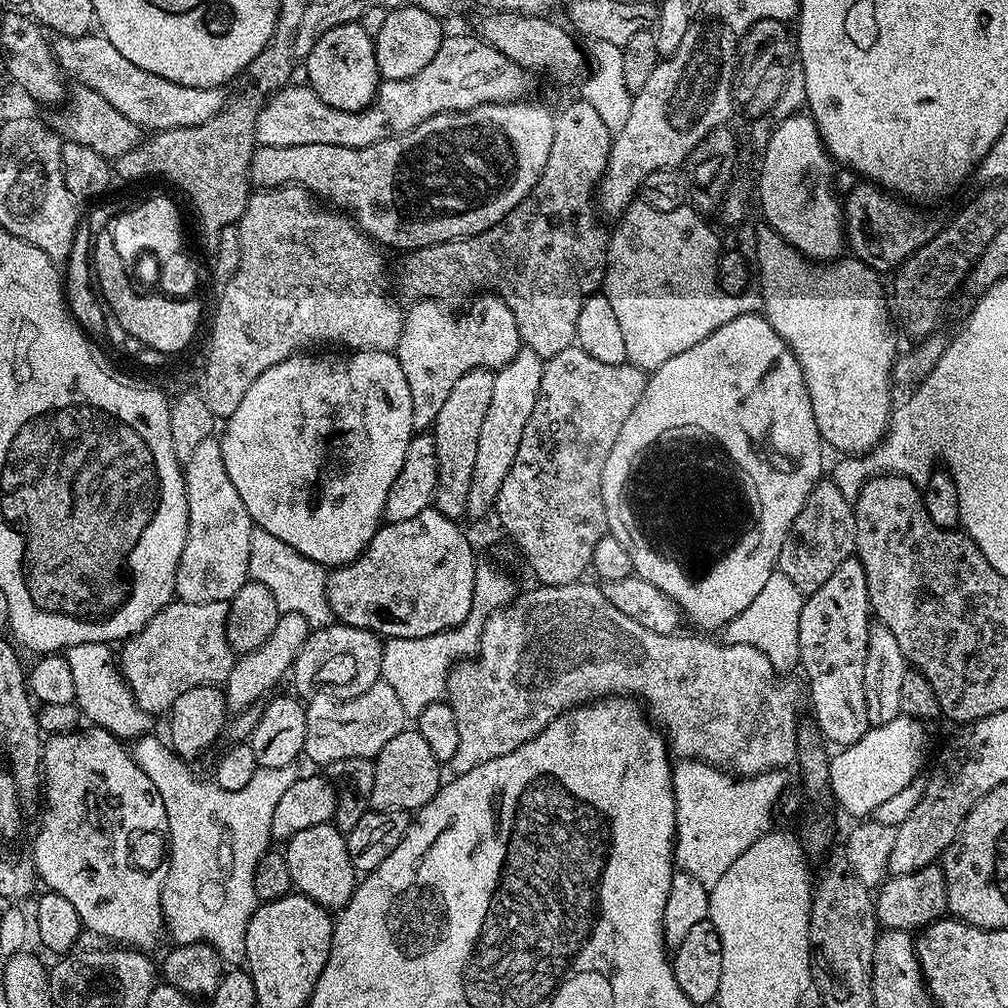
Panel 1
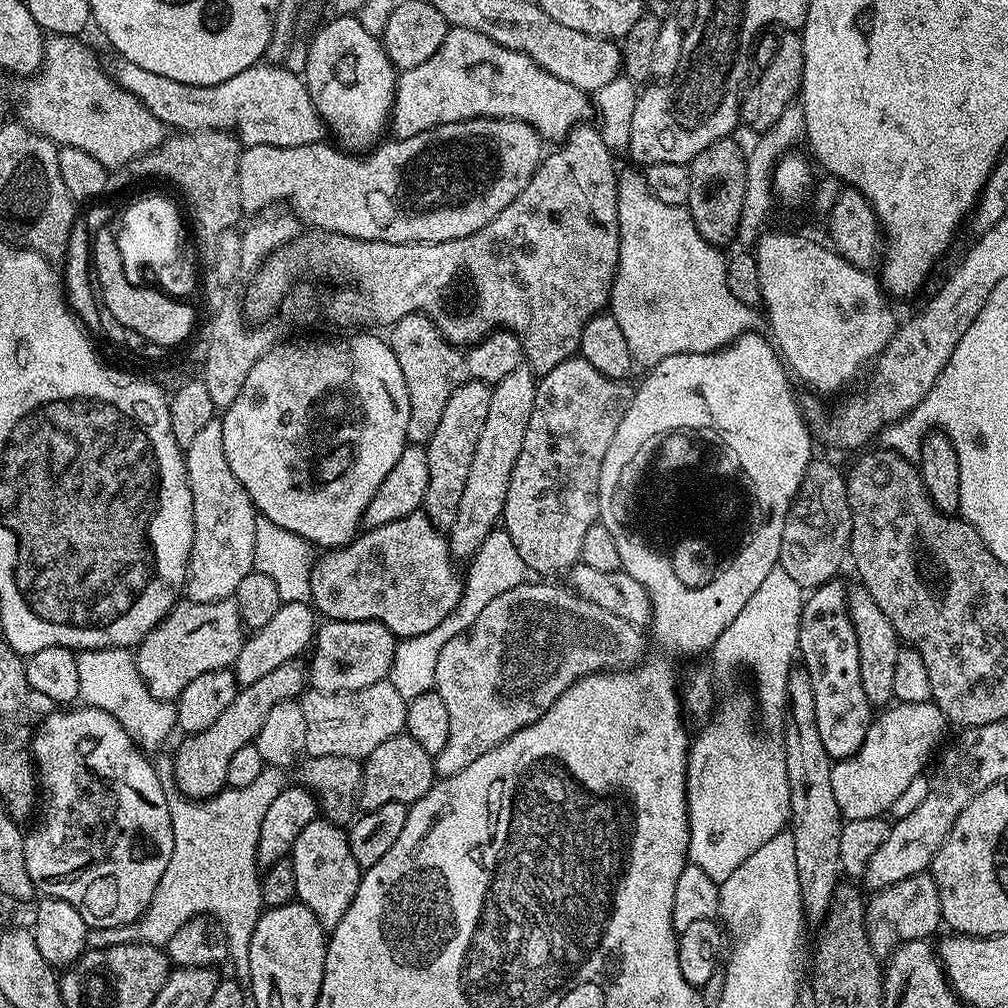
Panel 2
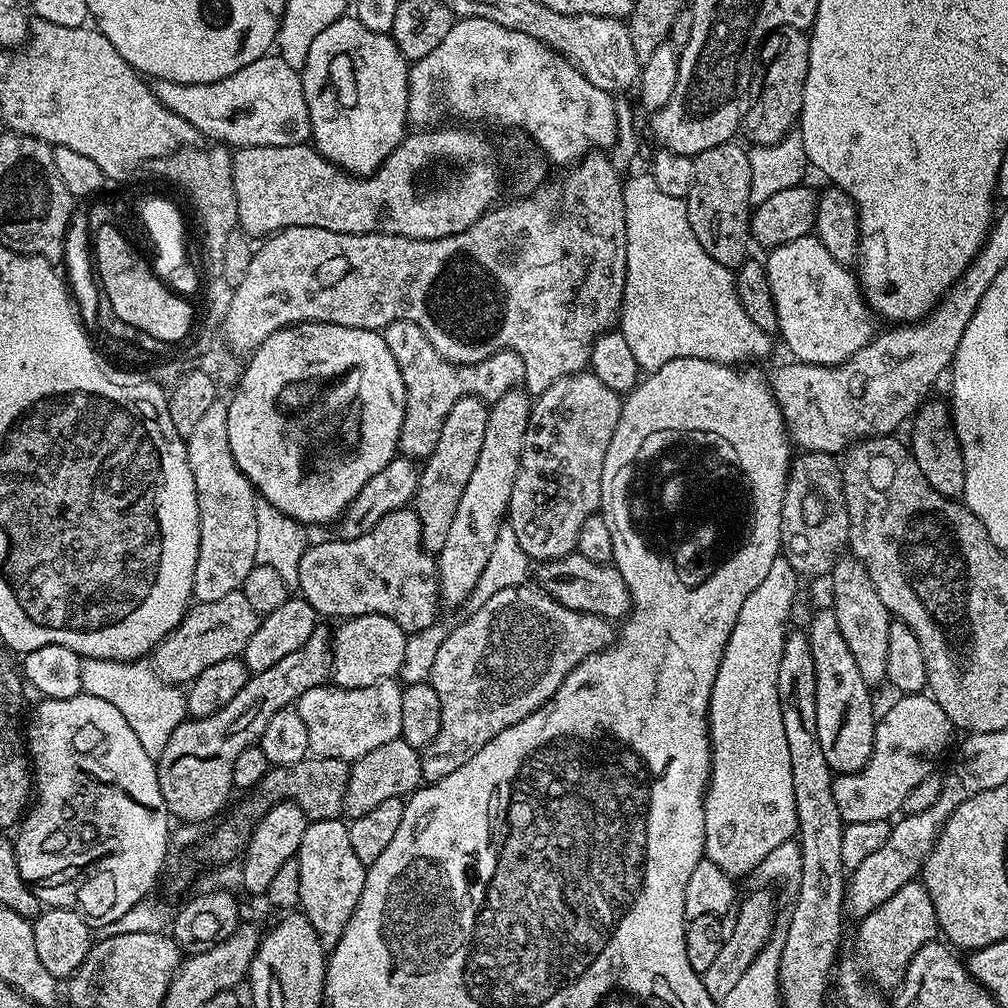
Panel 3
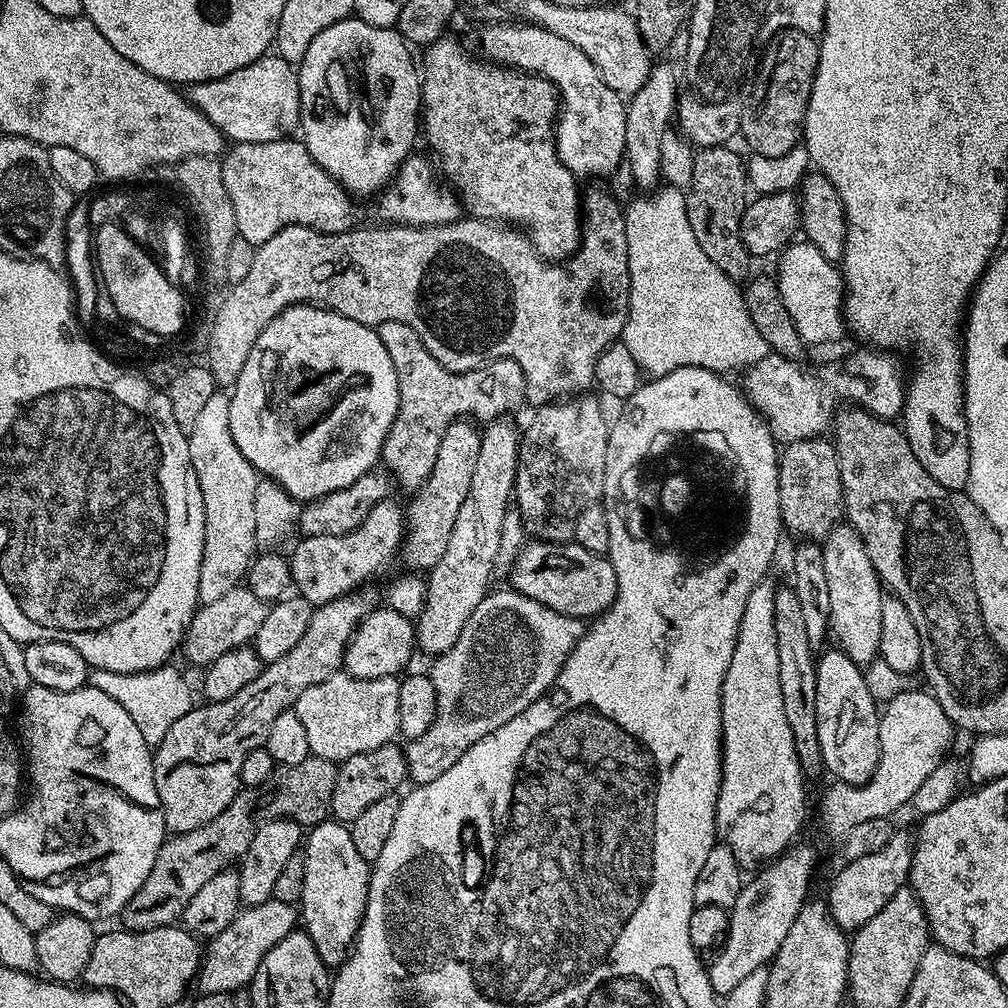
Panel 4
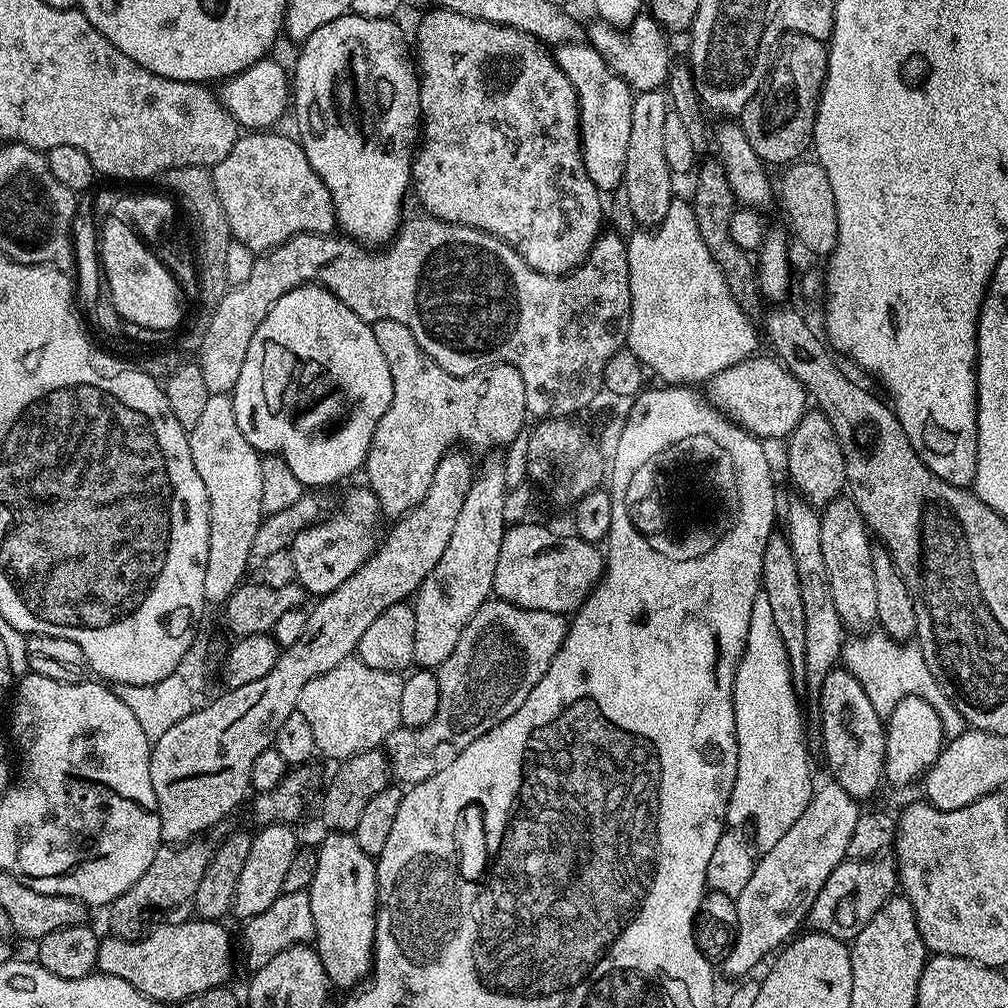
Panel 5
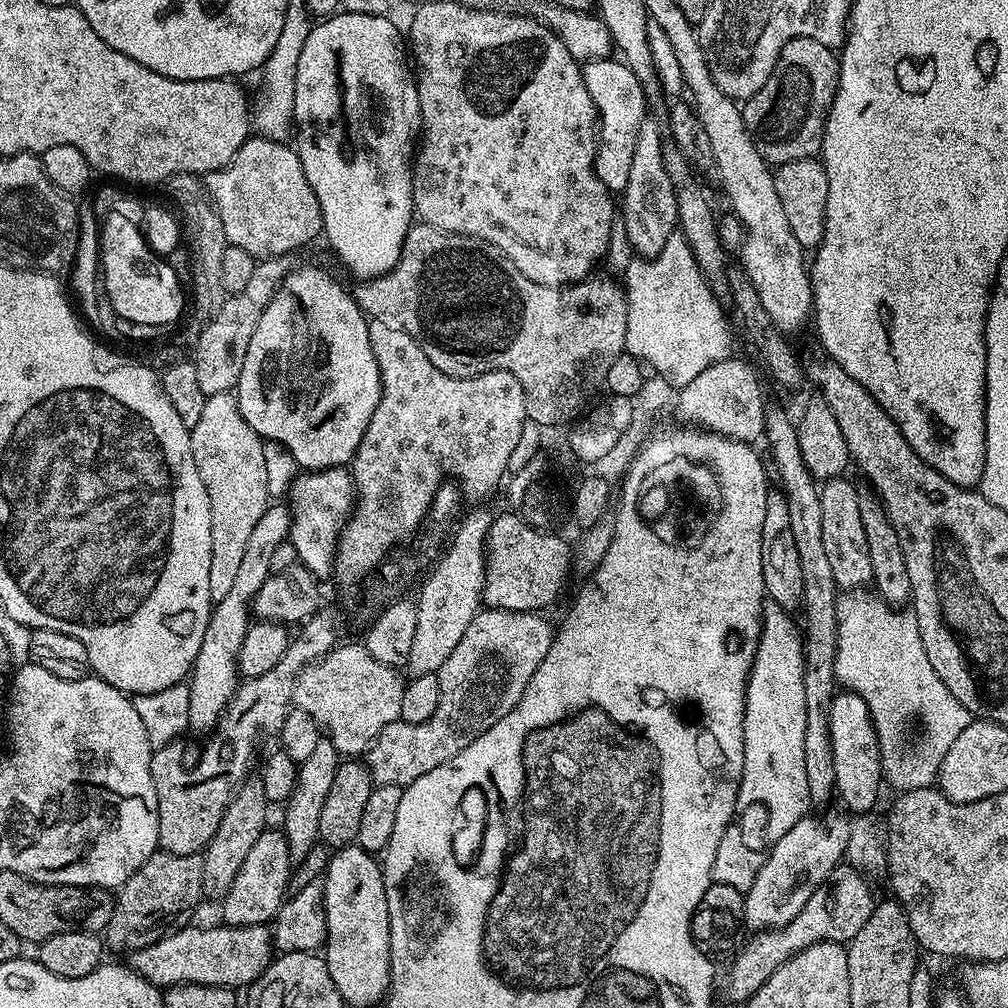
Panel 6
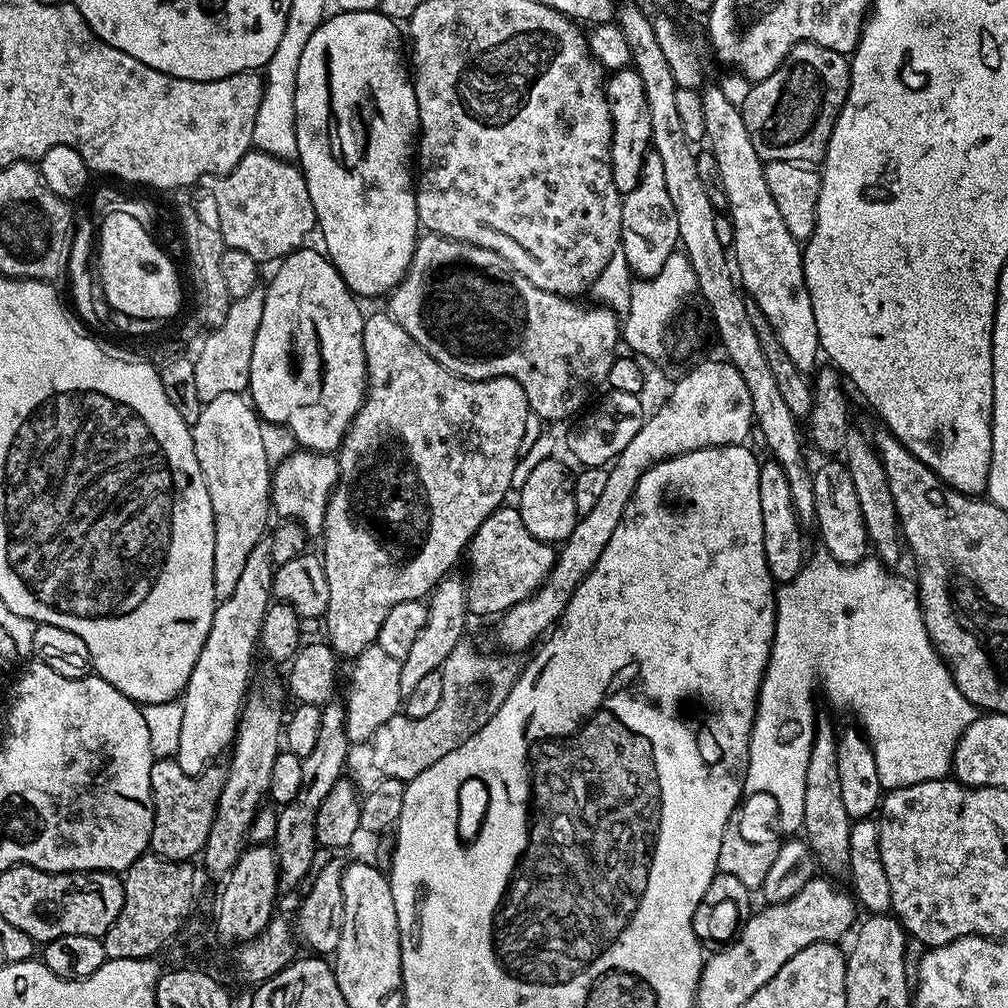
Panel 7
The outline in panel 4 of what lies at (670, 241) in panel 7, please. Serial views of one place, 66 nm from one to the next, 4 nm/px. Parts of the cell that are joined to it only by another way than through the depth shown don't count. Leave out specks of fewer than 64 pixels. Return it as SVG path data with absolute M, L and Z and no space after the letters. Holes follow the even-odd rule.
M666 62L653 67L642 90L638 90L626 104L626 146L624 159L630 162L630 174L634 174L637 189L652 190L661 183L660 143L662 134L669 131L671 122L678 112L678 77ZM656 184L656 185L655 185ZM648 188L648 189L644 189Z

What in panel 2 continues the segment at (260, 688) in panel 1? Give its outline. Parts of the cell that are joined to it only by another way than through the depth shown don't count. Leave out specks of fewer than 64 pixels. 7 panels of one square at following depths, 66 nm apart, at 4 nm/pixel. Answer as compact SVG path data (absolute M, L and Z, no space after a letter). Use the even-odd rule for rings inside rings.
M283 602L280 608L266 622L266 626L255 629L245 639L242 650L238 650L238 658L234 665L236 683L240 686L258 682L270 670L278 670L286 662L303 657L311 649L318 627L318 613L308 602Z

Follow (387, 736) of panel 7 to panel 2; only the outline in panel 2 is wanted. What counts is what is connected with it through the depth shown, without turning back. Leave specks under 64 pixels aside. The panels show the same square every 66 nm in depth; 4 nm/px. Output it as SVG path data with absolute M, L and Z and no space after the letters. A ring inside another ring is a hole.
M525 582L514 586L514 590L506 590L506 594L498 594L498 598L494 598L494 602L488 603L486 610L482 610L482 614L478 614L478 622L474 622L474 626L470 626L468 632L462 632L459 636L452 638L450 642L446 642L446 646L442 646L442 654L438 654L434 690L440 695L442 702L446 702L446 711L450 713L450 738L446 738L446 746L442 746L440 753L434 757L437 777L453 776L458 774L458 770L466 770L466 766L470 766L470 762L482 758L482 754L494 750L499 744L506 742L514 734L518 734L518 730L538 722L538 718L542 718L542 714L546 714L546 710L550 710L550 706L554 706L554 702L558 702L561 694L580 677L588 676L592 672L635 668L645 659L644 636L640 633L643 631L637 625L626 622L626 618L618 618L618 614L610 614L610 610L602 610L602 606L594 606L594 602L586 602L586 598L577 596L575 591L569 590L567 587L564 589L552 584L556 582L532 583Z

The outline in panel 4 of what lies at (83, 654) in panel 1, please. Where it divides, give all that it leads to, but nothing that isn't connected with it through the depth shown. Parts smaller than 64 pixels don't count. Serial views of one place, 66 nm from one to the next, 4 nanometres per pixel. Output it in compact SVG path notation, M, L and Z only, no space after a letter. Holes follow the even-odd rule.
M173 666L155 668L149 672L131 672L130 674L118 674L114 670L95 669L90 676L91 687L102 690L134 718L134 723L138 725L138 730L142 738L146 738L149 746L155 746L166 738L170 731L170 726L182 718L194 706L192 700L192 688L188 685L188 680Z

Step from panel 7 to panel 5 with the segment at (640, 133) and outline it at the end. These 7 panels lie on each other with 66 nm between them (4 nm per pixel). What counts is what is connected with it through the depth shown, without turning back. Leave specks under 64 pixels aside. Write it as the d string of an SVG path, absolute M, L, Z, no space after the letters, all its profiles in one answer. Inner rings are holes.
M587 42L559 45L554 59L576 91L580 103L580 153L584 156L586 174L601 193L607 194L624 182L626 145L630 142L630 114L634 93L609 64Z

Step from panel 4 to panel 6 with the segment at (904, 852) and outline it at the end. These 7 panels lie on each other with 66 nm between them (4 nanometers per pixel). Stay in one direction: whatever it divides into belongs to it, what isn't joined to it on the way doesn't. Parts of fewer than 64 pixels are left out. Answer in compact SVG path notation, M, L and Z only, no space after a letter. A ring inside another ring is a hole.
M837 866L833 869L789 924L781 928L757 931L754 936L756 940L750 941L737 954L736 961L728 972L729 994L740 1002L747 1001L749 996L753 996L764 985L766 978L770 978L770 974L774 974L774 970L778 970L778 966L782 966L794 954L824 940L852 940L854 934L858 934L858 930L866 926L866 918L870 918L872 909L878 903L877 897L872 897L872 888L868 884L871 883L855 868Z

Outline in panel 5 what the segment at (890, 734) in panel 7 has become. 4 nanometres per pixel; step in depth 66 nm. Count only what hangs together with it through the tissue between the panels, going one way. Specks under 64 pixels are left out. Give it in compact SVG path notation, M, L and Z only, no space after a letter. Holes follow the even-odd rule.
M758 598L750 610L750 630L732 687L738 768L726 820L732 826L752 823L751 835L761 853L781 841L782 834L798 821L813 798L814 785L808 781L808 748L804 745L804 716L795 691L786 646L778 638L770 602ZM872 630L852 639L844 646L843 667L852 672L854 678L858 678L858 682L862 682L866 698L870 698L874 710L878 710L881 718L889 717L898 706L898 702L907 696L921 696L937 711L945 737L961 736L966 731L962 714L958 714L958 710L952 705L950 697L940 688L934 674L930 674L930 666L926 666L926 658L922 658L915 643L891 640L883 630Z

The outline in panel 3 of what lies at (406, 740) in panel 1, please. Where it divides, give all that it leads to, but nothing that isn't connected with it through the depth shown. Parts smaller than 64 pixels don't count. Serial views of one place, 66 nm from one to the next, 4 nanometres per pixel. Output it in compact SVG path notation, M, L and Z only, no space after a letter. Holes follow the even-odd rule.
M402 739L383 743L349 765L343 815L353 820L374 810L379 803L386 802L386 798L407 797L421 787L423 780L422 762L417 748Z

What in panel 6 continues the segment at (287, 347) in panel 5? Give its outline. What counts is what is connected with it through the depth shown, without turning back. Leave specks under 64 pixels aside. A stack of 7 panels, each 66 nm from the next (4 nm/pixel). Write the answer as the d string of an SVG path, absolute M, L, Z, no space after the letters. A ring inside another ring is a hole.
M293 267L286 279L281 282L280 289L274 294L270 306L258 318L258 326L250 337L250 347L246 350L246 362L242 362L242 374L238 378L234 395L238 406L242 410L242 418L250 422L250 426L264 440L278 442L296 459L297 465L304 470L319 470L321 468L337 469L351 465L354 454L362 442L362 434L366 434L366 426L370 426L370 418L380 401L380 371L378 362L370 350L370 334L368 333L369 317L356 304L355 295L348 292L328 272L320 268Z

